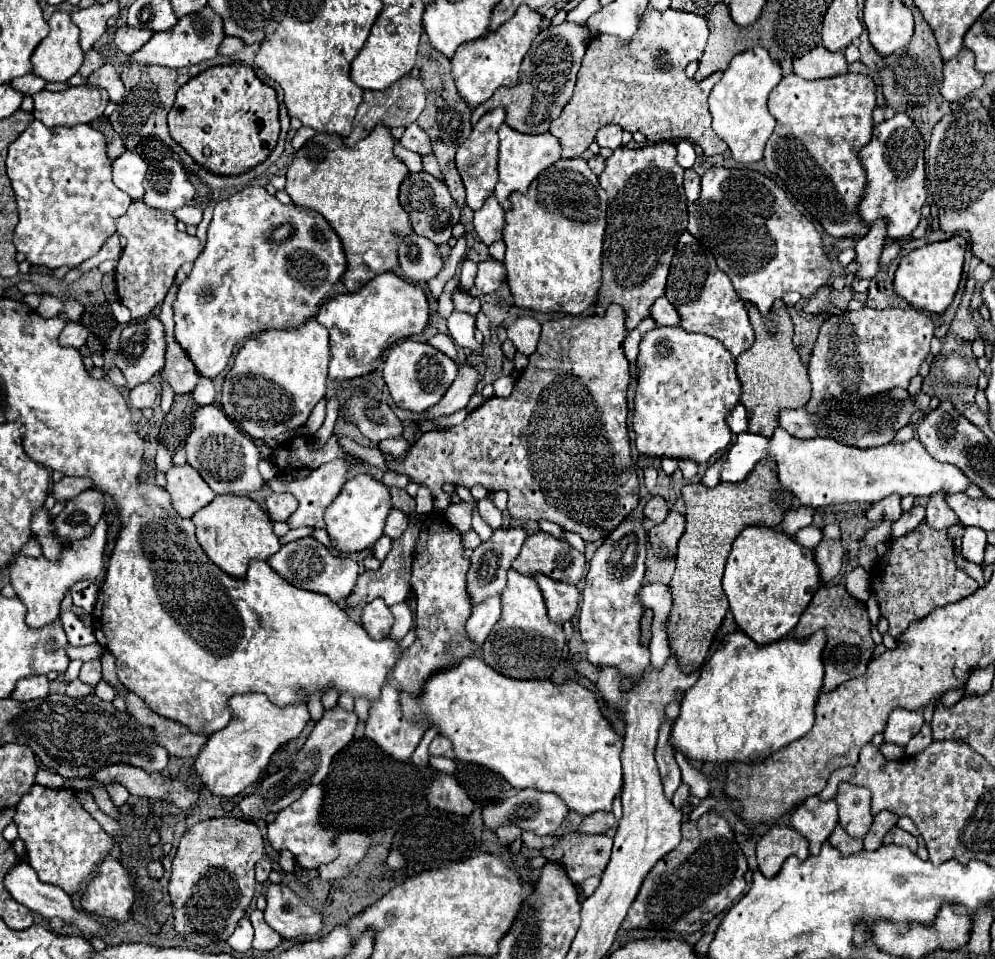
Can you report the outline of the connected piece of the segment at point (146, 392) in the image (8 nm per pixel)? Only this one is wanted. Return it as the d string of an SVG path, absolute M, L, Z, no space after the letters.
M146 382L146 384L140 384L136 386L132 392L130 392L130 404L134 408L152 408L158 400L158 388L152 384L152 382Z

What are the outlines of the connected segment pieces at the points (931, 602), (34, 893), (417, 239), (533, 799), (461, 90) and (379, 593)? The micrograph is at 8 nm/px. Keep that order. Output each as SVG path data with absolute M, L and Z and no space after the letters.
M920 522L900 538L888 540L886 554L870 570L870 590L878 602L880 614L888 620L888 634L898 638L910 622L926 618L936 606L958 602L978 590L974 578L954 562L954 546L948 530L934 530Z
M20 862L18 866L14 866L14 868L6 874L6 880L4 880L4 882L6 882L6 888L8 888L8 892L12 894L12 898L14 898L16 902L28 906L32 912L44 914L46 918L56 918L56 916L58 916L58 918L62 918L68 926L78 928L84 936L90 936L90 934L100 934L100 936L104 936L104 934L106 934L106 928L104 928L102 924L98 924L90 914L86 914L86 912L76 912L76 910L74 910L70 896L68 896L62 888L40 882L38 876L36 876L36 872L32 870L32 866Z
M414 232L400 242L398 262L410 282L428 282L442 268L436 244Z
M524 788L524 790L516 792L512 798L508 798L506 802L502 802L502 804L486 806L482 810L482 818L484 818L484 824L492 830L496 830L504 822L516 822L516 826L520 826L522 830L532 830L540 836L548 836L548 834L556 832L556 828L564 822L568 812L570 812L570 808L556 794L540 792L540 790L534 790L534 788Z
M520 6L516 14L500 26L500 30L460 46L456 58L452 58L452 76L458 94L466 100L468 106L478 106L486 102L492 96L492 92L500 86L516 86L520 62L528 52L532 40L538 36L540 22L542 16L536 10L528 6Z
M406 530L400 538L396 538L392 542L392 550L390 554L386 556L386 560L382 562L380 570L376 572L362 572L356 580L356 586L354 590L350 592L350 596L346 598L346 608L356 608L356 606L364 606L368 602L372 602L374 598L384 598L384 602L388 606L392 604L398 604L398 602L404 602L408 592L410 592L410 566L412 566L412 546L416 544L416 538L418 538L418 532L412 532L412 530Z

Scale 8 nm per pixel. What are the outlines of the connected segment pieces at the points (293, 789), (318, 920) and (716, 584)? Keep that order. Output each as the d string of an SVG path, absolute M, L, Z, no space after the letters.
M336 704L334 708L326 708L324 716L314 724L312 734L308 736L306 744L298 750L292 764L288 764L284 770L278 770L272 776L266 776L260 782L258 790L240 802L240 812L246 818L266 818L268 812L280 812L282 808L290 806L296 798L300 798L300 794L310 784L320 784L330 772L330 764L336 752L342 750L354 738L356 724L358 724L358 716L354 710L344 710L340 704Z
M270 884L266 890L266 910L264 920L270 928L274 928L282 938L298 938L302 934L316 934L322 928L322 914L314 908L300 902L300 898L284 884Z
M767 456L742 482L720 482L716 488L686 484L682 486L682 496L686 502L686 532L678 542L676 570L668 584L672 592L668 644L670 652L678 658L678 666L688 674L704 664L714 634L726 616L728 600L722 590L722 572L734 538L752 524L778 528L786 510L792 506L794 494L780 486L776 462Z

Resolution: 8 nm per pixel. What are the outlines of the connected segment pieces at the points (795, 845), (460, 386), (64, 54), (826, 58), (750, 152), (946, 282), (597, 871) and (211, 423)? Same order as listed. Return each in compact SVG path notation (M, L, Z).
M772 826L758 842L756 846L758 854L758 870L766 876L772 878L778 874L780 866L788 856L798 856L800 860L808 858L808 840L796 832L792 826Z
M470 364L460 366L456 380L448 388L448 392L444 394L440 404L432 406L432 410L428 410L424 418L418 418L416 424L424 422L424 420L438 420L442 416L450 416L450 414L466 408L470 396L476 392L478 382L480 382L480 374L478 374L478 370L474 366L470 366Z
M56 10L48 24L50 34L32 56L32 72L46 82L66 82L80 70L84 60L84 52L78 44L78 26L72 22L70 12L62 10Z
M818 46L794 60L794 74L804 80L820 80L832 78L848 72L848 62L842 52L830 52L824 46Z
M754 46L746 52L736 54L730 66L724 70L722 78L710 92L710 114L714 132L728 144L734 160L742 164L752 164L762 160L764 146L774 132L776 118L768 112L766 100L770 90L782 80L780 66L768 56L762 46Z
M952 236L948 240L926 244L922 248L908 252L896 270L894 290L914 308L942 314L952 304L954 294L958 290L964 266L964 252L966 252L964 236Z
M566 832L554 846L542 848L540 852L548 860L558 862L574 884L580 884L584 878L600 876L604 872L612 852L612 838L604 834L588 836Z
M216 404L200 406L192 418L192 432L186 438L186 462L198 470L216 494L248 494L260 490L264 480L258 472L260 452L256 444L242 434Z

